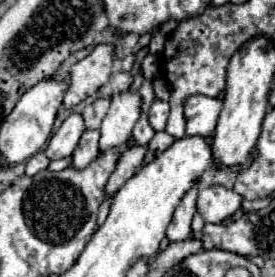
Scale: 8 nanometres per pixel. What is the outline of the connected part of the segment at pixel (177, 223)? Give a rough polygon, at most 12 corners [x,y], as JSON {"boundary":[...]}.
{"boundary":[[194,186],[176,208],[166,228],[170,242],[186,240],[196,214]]}

